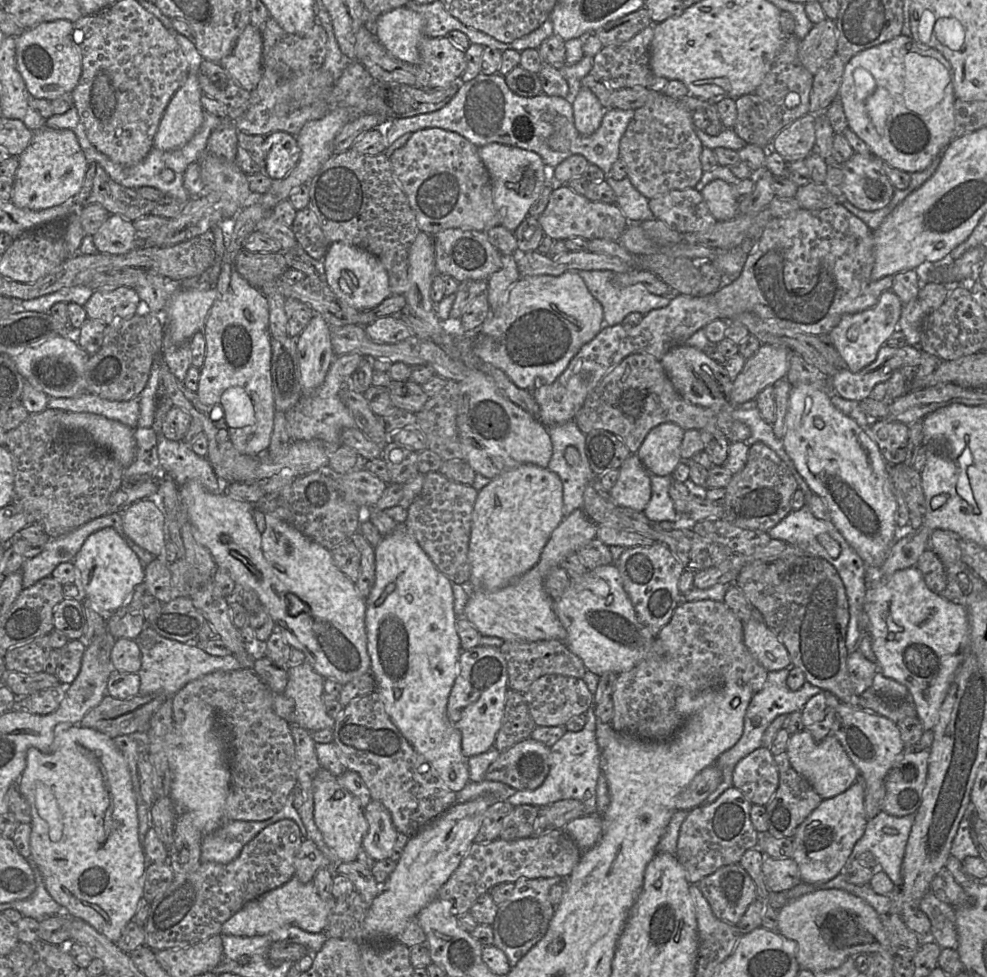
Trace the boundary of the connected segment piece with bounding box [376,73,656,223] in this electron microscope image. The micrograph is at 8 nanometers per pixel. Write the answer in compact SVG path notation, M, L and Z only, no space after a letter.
M479 73L474 79L461 83L453 98L441 109L412 117L385 119L376 129L385 139L385 150L404 134L426 128L441 128L461 135L477 147L500 143L533 151L541 156L548 169L553 169L572 155L582 155L604 171L604 180L615 193L615 204L628 222L641 223L656 219L650 210L649 199L633 186L628 177L615 180L609 176L612 165L619 159L620 140L634 114L635 110L631 109L608 108L599 128L589 136L583 136L574 124L572 98L544 93L522 97L508 88L503 75Z

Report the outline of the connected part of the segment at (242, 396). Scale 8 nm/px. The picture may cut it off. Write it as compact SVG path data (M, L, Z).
M242 387L226 389L220 399L220 405L229 427L244 427L255 423L254 406L250 396Z

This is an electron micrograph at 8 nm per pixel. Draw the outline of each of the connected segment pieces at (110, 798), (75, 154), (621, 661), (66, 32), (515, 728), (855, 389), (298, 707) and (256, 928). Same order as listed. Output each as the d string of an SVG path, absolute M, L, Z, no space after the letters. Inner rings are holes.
M80 724L72 725L55 735L47 752L35 747L27 750L26 767L21 775L19 790L31 807L31 855L40 869L46 889L71 916L82 919L116 943L136 914L138 903L143 897L148 865L139 839L137 800L132 778L122 752L106 734ZM38 783L49 786L56 797L61 812L61 824L56 827L50 827L38 812L35 800Z
M46 123L33 131L28 147L17 158L19 166L10 201L18 208L30 210L44 210L71 201L82 187L89 164L72 130L53 129Z
M613 564L587 570L582 576L572 578L565 593L559 599L553 600L553 609L566 630L566 639L563 642L583 661L588 671L598 676L608 672L621 674L631 670L646 657L656 639L639 620L624 589L620 572Z
M59 19L25 29L16 38L16 63L28 93L38 99L52 101L72 92L82 71L81 52L72 39L73 23Z
M508 689L502 723L496 735L494 747L502 752L530 738L535 726L523 693Z
M884 344L875 361L861 371L853 373L848 369L838 369L836 374L830 377L831 387L841 397L860 402L870 397L878 383L887 382L893 373L903 366L918 367L921 353L919 347L907 344L902 348Z
M307 661L292 665L288 670L288 683L283 694L293 701L294 723L309 732L334 729L335 720L327 714L322 700L323 682L324 678Z
M294 875L282 886L270 890L244 905L222 925L221 934L251 937L265 935L289 925L297 926L310 933L319 933L324 930L335 902L336 899L333 897L322 899L317 893L313 880L302 883Z

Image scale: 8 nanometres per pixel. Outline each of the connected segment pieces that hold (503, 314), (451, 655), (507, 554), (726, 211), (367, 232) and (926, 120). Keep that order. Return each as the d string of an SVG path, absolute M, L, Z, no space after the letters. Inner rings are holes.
M567 271L559 276L552 275L537 275L529 277L521 277L517 280L501 299L501 304L493 311L490 311L490 316L478 329L468 330L477 331L472 339L472 350L476 356L486 363L502 370L509 379L521 389L533 391L541 384L553 383L567 368L572 358L579 352L582 346L590 342L602 328L607 327L603 317L603 307L599 301L589 292L584 280L578 271Z
M398 524L397 528L389 535L383 536L374 548L375 552L375 582L371 592L366 598L365 627L367 634L367 651L370 658L370 672L375 679L375 690L380 694L384 708L393 724L399 729L405 739L416 752L424 756L436 768L445 785L455 793L462 790L469 782L468 758L461 749L461 732L455 728L447 716L447 703L453 683L459 673L459 656L462 652L460 638L456 630L457 616L454 612L454 595L452 582L433 563L422 549L416 538L409 532L405 524Z
M524 464L505 471L478 491L472 513L468 546L471 574L466 587L471 590L499 590L530 571L538 562L553 531L564 519L563 484L560 477L534 464Z
M724 180L709 182L701 191L711 214L717 221L732 220L738 215L738 199L734 188Z
M351 148L333 155L308 184L309 204L330 243L345 242L374 254L384 265L392 294L404 295L409 287L408 252L420 232L409 201L393 175L389 158L384 154L362 155Z
M901 34L890 41L854 55L845 65L839 89L839 99L844 109L848 127L866 143L871 150L871 154L890 166L909 174L921 172L928 168L934 158L940 152L943 152L952 141L952 132L955 127L954 102L956 100L953 88L953 70L950 63L937 50L932 48L920 49L912 37ZM908 53L917 53L921 56L937 59L949 71L951 76L951 81L944 89L942 100L925 115L919 115L911 111L904 102L904 57Z

